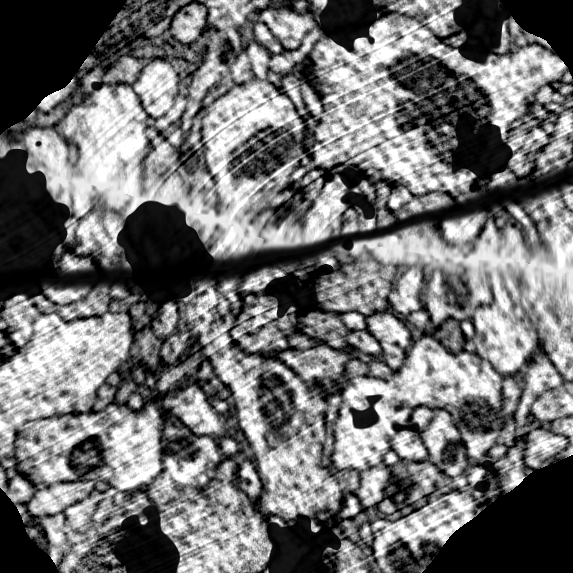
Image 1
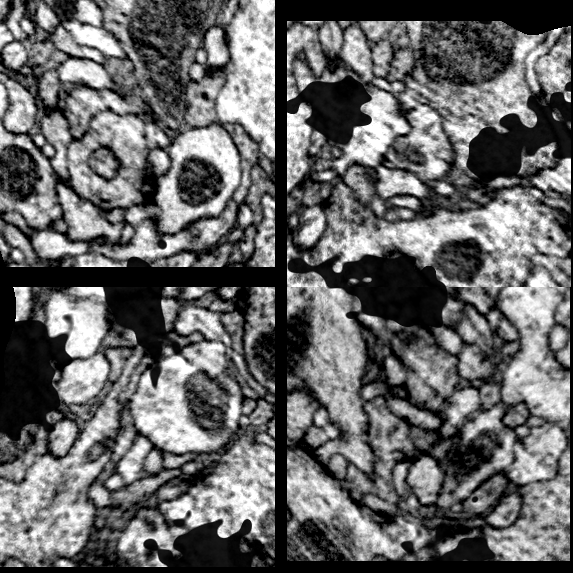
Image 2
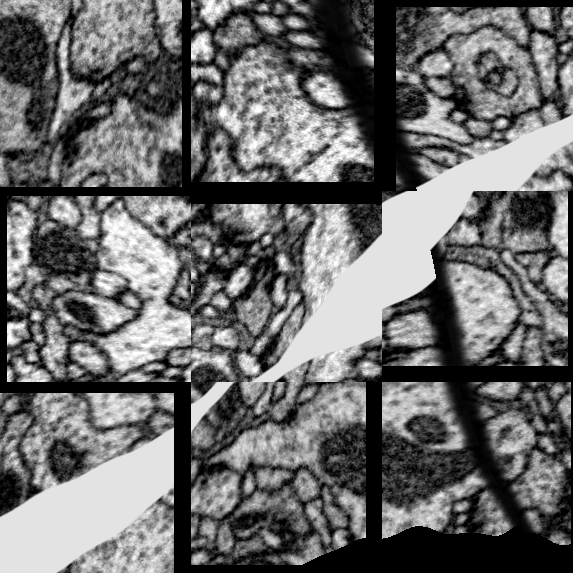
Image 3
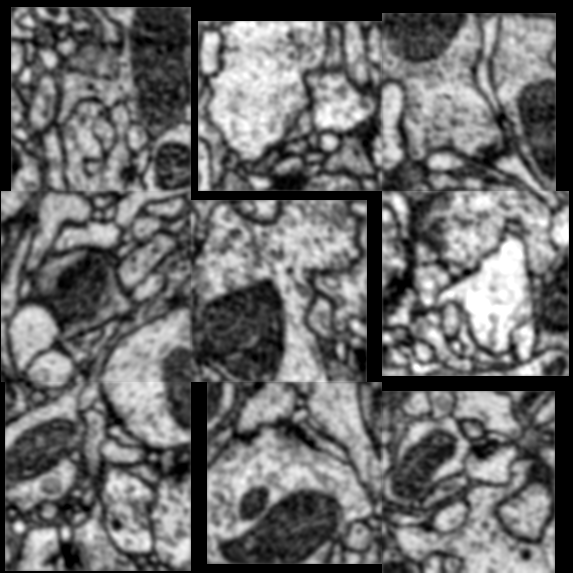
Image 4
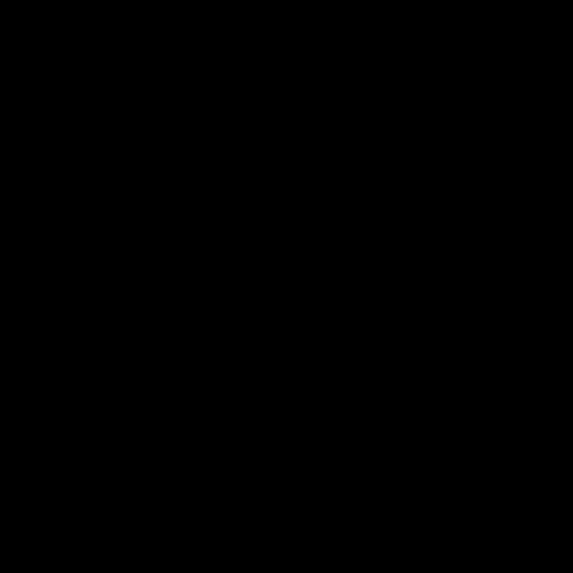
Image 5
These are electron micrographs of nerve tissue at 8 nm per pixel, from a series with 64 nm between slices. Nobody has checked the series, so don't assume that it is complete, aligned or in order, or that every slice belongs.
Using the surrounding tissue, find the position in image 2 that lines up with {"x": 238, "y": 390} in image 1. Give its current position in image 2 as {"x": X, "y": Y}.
{"x": 418, "y": 229}

